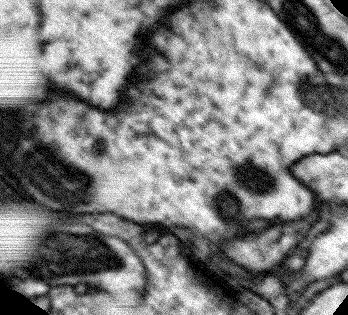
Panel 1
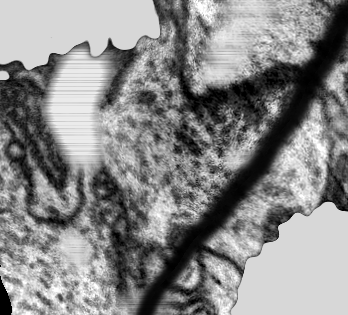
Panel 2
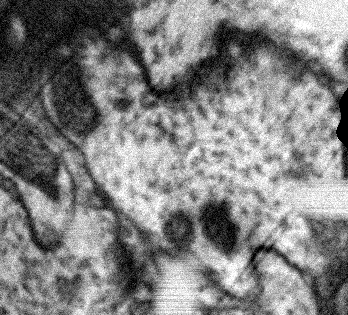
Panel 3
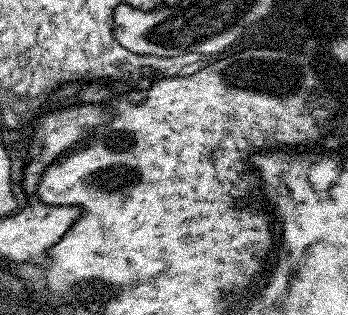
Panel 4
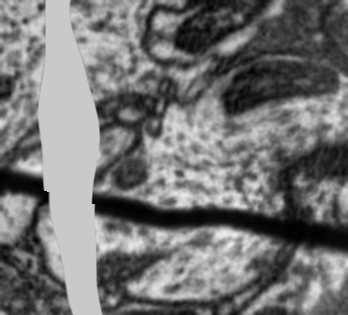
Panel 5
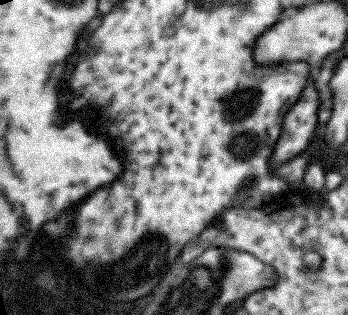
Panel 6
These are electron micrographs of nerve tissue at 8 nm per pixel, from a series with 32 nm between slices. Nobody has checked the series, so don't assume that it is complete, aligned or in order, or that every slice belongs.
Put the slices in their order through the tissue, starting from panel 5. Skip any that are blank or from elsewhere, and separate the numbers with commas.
5, 4, 2, 1, 3, 6

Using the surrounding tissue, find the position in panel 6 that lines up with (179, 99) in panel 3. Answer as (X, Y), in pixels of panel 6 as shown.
(122, 149)

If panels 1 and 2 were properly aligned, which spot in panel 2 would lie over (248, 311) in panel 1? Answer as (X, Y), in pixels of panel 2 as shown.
(113, 313)

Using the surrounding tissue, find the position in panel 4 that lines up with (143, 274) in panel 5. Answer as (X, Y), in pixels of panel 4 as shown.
(126, 298)

